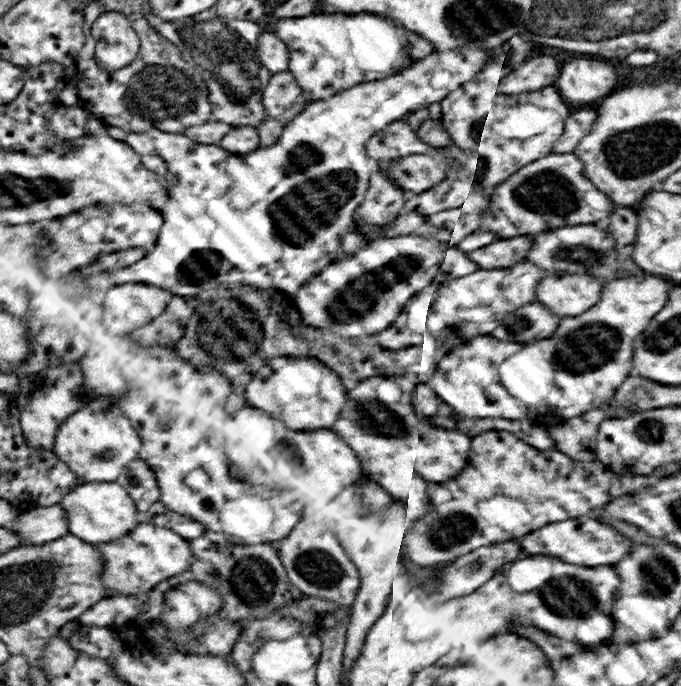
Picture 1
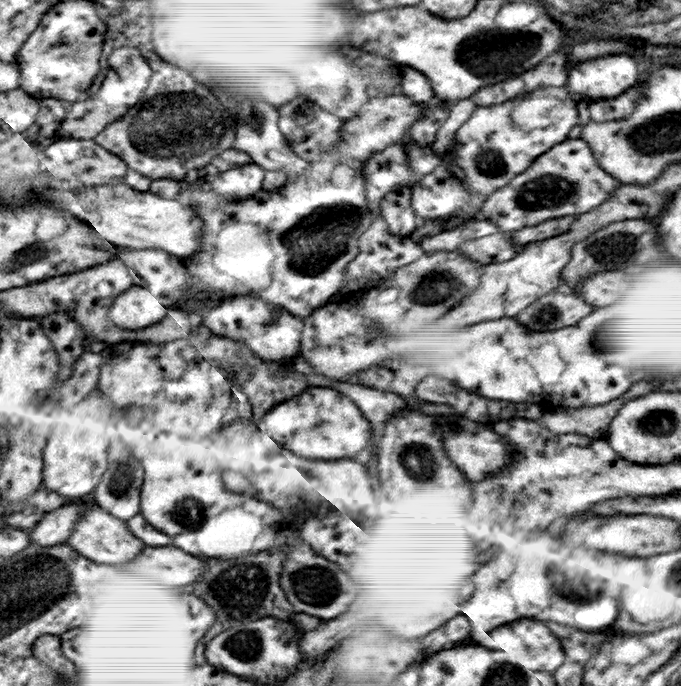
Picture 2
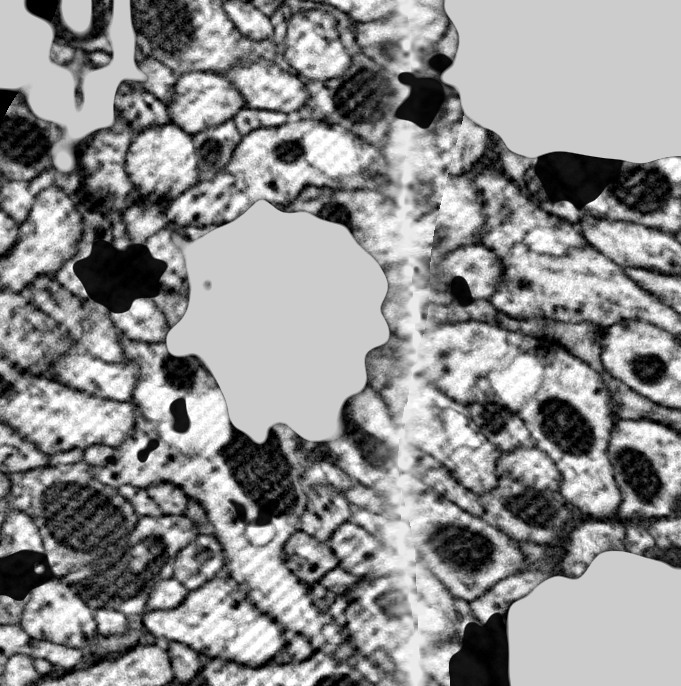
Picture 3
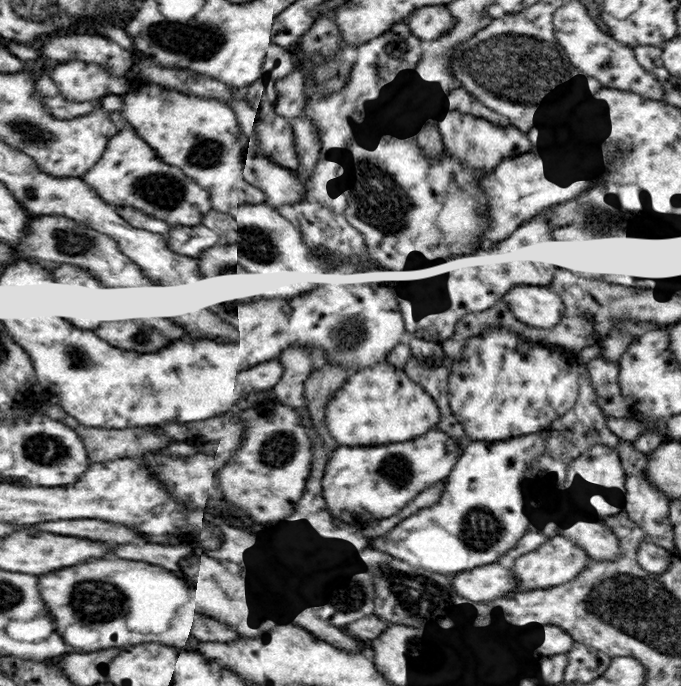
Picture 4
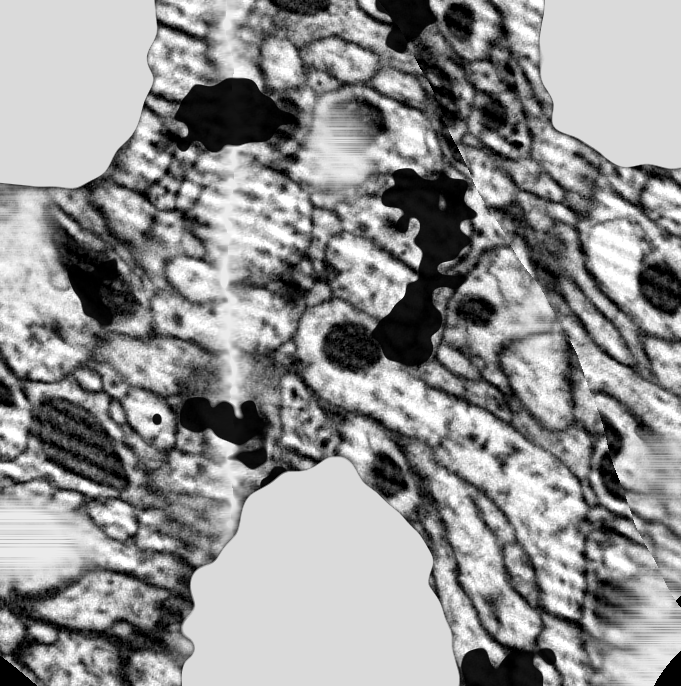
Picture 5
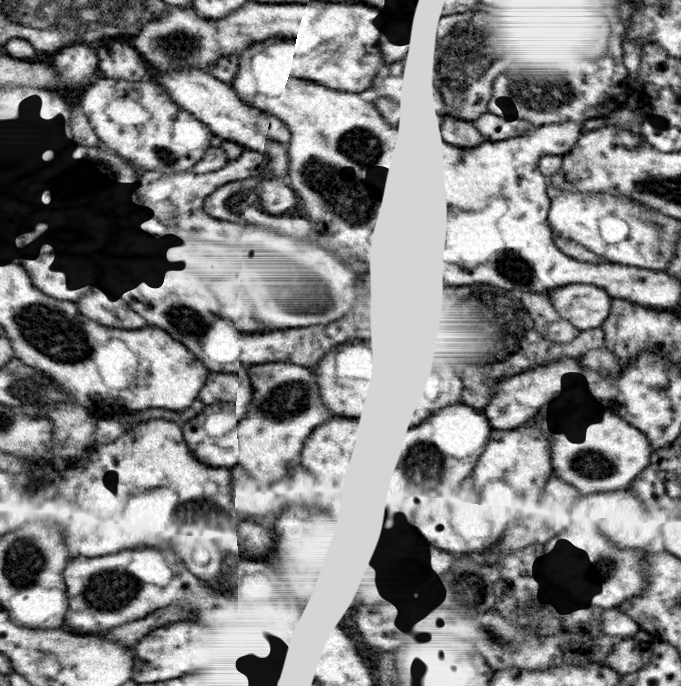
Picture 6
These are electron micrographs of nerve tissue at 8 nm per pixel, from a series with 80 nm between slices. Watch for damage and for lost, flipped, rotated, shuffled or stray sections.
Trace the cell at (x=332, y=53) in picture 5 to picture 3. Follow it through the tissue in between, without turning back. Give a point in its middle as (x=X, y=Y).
(x=201, y=99)

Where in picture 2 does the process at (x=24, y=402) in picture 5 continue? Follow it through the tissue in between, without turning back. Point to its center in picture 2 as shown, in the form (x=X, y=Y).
(x=127, y=80)

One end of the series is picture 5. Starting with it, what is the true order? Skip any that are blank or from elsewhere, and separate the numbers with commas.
5, 4, 2, 3, 1, 6

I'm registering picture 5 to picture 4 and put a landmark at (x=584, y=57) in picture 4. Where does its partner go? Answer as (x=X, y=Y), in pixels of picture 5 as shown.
(x=11, y=412)

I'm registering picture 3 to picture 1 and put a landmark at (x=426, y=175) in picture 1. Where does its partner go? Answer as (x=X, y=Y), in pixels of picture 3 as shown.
(x=355, y=541)

